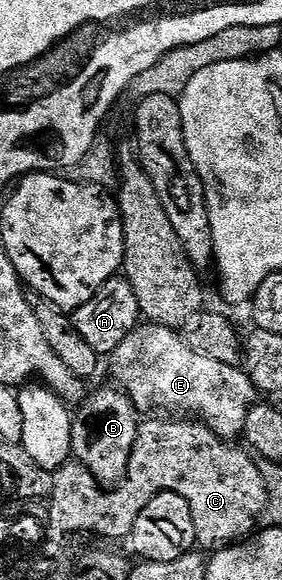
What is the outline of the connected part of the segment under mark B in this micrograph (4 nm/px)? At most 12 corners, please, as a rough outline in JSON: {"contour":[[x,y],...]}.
{"contour":[[121,387],[77,404],[70,453],[99,485],[126,477],[140,412]]}

